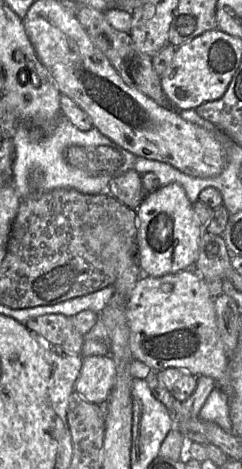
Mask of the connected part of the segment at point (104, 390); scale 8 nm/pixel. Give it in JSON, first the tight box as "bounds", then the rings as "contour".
{"bounds":[75,355,116,404],"contour":[[[110,355],[84,357],[75,390],[92,404],[107,404],[115,377],[116,367]]]}

